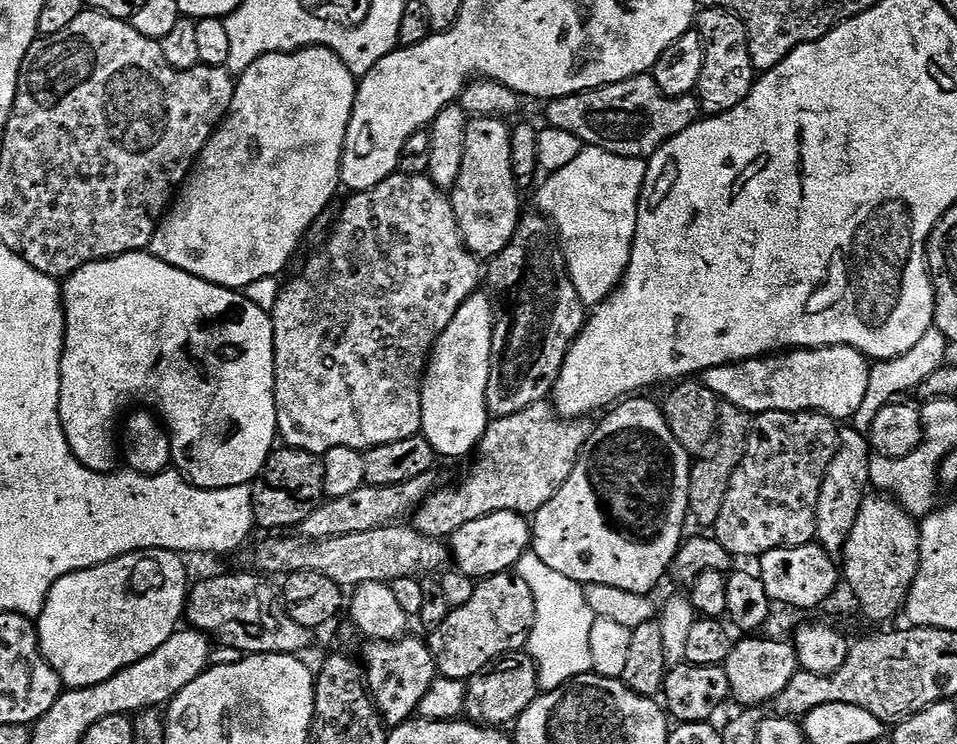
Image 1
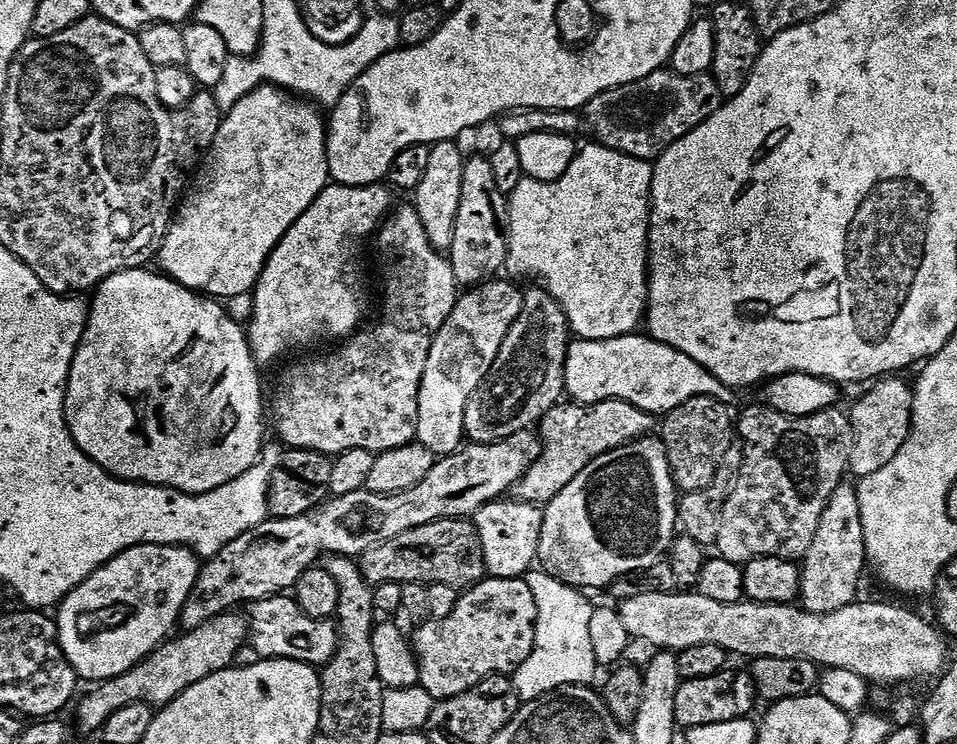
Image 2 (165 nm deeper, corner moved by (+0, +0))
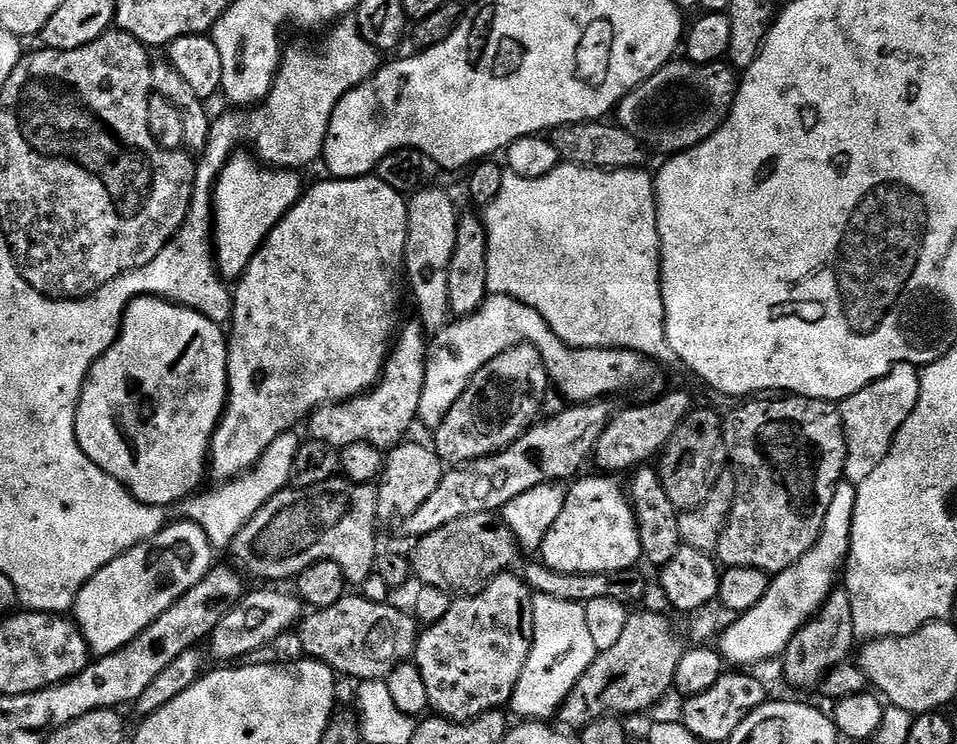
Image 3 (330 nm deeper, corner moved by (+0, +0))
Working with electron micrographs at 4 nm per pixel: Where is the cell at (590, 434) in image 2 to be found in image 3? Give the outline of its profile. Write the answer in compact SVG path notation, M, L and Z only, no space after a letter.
M668 392L657 398L653 404L640 404L637 408L628 408L625 412L617 411L612 421L602 430L602 438L598 438L594 453L594 464L604 474L617 474L626 468L635 469L644 466L652 459L659 457L670 442L674 430L682 426L694 407L694 401L684 392Z

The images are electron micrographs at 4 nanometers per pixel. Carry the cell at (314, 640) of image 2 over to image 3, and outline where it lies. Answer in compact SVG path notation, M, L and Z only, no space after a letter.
M345 594L334 606L309 611L301 619L298 633L303 655L320 660L341 677L353 676L356 682L386 681L396 667L413 659L418 625L411 611L403 612L392 602L379 604L368 601L364 595L352 595Z

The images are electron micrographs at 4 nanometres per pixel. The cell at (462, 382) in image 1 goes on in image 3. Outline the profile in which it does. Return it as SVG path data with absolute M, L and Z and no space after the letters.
M492 294L476 312L453 319L431 337L422 402L418 402L419 423L424 423L428 430L436 429L454 402L462 398L472 376L478 374L486 362L519 344L532 344L539 350L555 391L557 388L572 404L590 404L593 400L612 398L615 392L624 392L627 388L644 388L660 376L657 361L640 352L625 348L572 348L550 330L538 310L509 296Z

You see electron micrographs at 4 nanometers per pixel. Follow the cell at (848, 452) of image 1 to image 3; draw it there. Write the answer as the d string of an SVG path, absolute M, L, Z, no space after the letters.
M833 590L828 601L812 619L808 620L790 638L786 650L782 654L784 660L784 676L796 688L808 688L812 683L823 681L834 666L845 663L852 652L852 643L857 643L858 637L854 630L854 610L850 608L850 598L847 591Z

